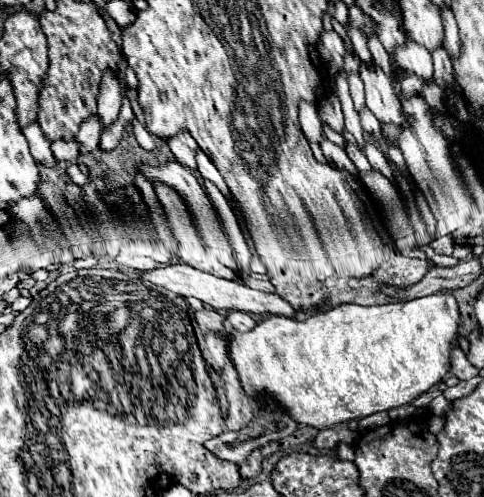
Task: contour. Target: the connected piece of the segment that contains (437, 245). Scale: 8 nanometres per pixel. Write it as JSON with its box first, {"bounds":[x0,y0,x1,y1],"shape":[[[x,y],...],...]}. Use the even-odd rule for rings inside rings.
{"bounds":[431,237,453,255],"shape":[[[439,237],[431,243],[431,247],[435,249],[435,253],[443,253],[443,255],[451,255],[453,251],[453,239],[451,237]]]}

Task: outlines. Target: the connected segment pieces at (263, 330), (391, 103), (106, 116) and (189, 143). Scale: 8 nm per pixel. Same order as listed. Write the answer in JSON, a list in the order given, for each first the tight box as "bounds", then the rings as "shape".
[{"bounds":[229,293,459,429],"shape":[[[435,293],[385,305],[343,303],[327,313],[311,315],[303,323],[271,315],[247,333],[235,331],[229,355],[237,367],[241,387],[249,397],[251,393],[263,393],[267,389],[297,423],[325,429],[407,405],[445,379],[451,369],[449,355],[457,347],[457,327],[459,307],[451,293]]]},{"bounds":[359,65,409,126],"shape":[[[361,65],[359,73],[365,83],[365,105],[371,109],[371,113],[382,123],[409,126],[395,97],[391,79],[383,73],[383,69],[379,65]]]},{"bounds":[99,69,123,127],"shape":[[[109,69],[109,73],[103,75],[101,79],[101,93],[99,93],[99,117],[103,121],[105,127],[109,127],[121,109],[121,101],[123,101],[123,93],[121,93],[121,77],[119,77],[119,69],[113,71]]]},{"bounds":[167,129,197,169],"shape":[[[181,129],[175,137],[167,139],[167,145],[169,145],[171,153],[175,155],[175,159],[177,159],[183,167],[189,167],[189,169],[195,169],[195,167],[197,167],[197,163],[195,163],[197,143],[195,143],[195,139],[189,135],[187,129]]]}]

